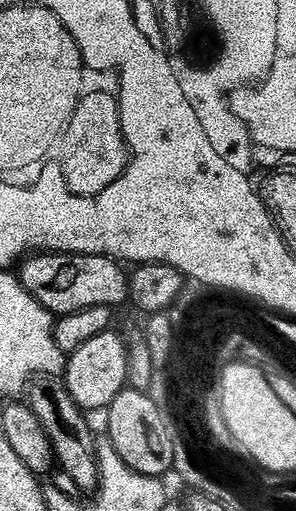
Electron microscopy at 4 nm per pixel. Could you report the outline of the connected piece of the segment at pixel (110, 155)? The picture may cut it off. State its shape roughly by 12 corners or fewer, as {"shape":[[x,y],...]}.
{"shape":[[81,95],[54,148],[63,187],[95,196],[128,168],[120,102]]}

